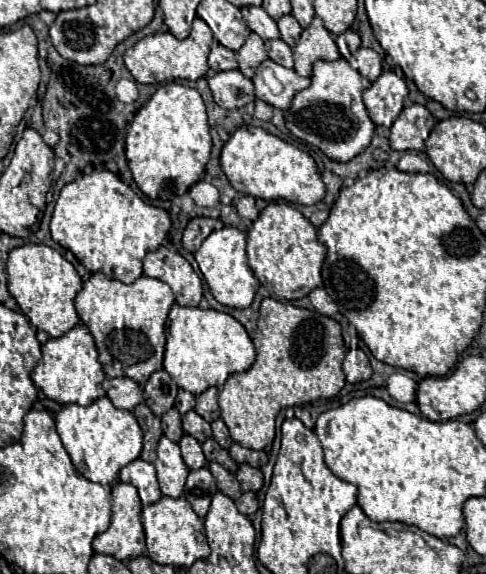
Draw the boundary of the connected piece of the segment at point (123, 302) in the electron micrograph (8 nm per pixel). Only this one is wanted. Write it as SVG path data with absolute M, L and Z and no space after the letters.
M94 272L76 296L76 312L80 320L90 328L100 364L108 378L126 376L144 384L152 372L162 368L162 354L166 344L166 318L174 304L170 286L162 280L140 276L132 284L124 284L116 278L108 278L102 272Z

